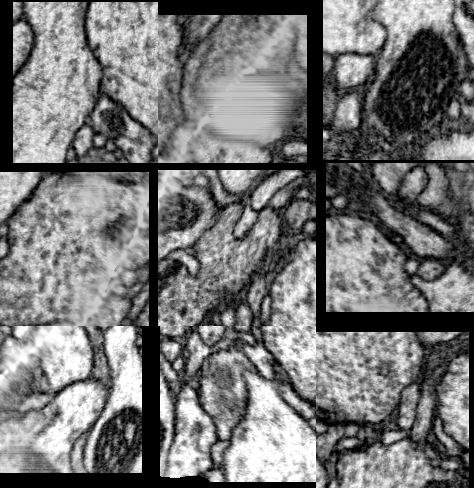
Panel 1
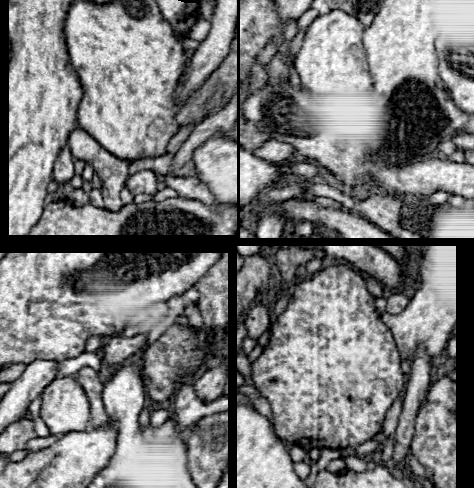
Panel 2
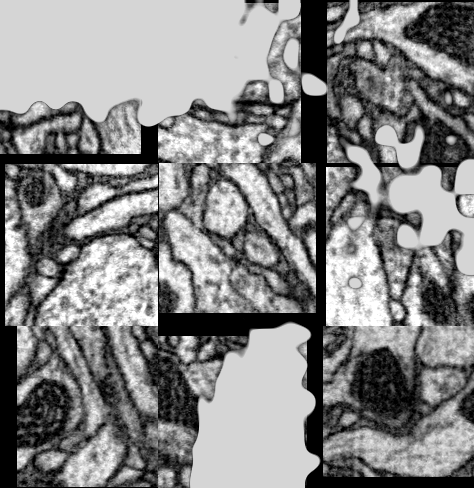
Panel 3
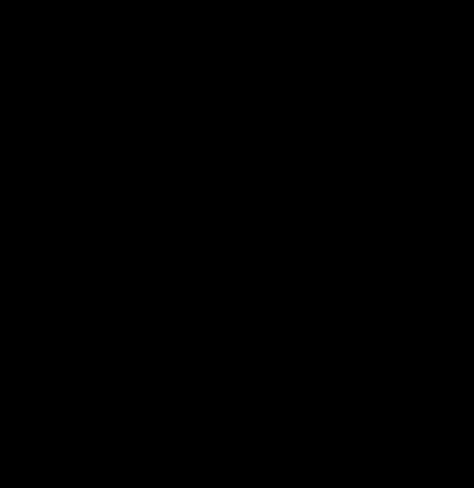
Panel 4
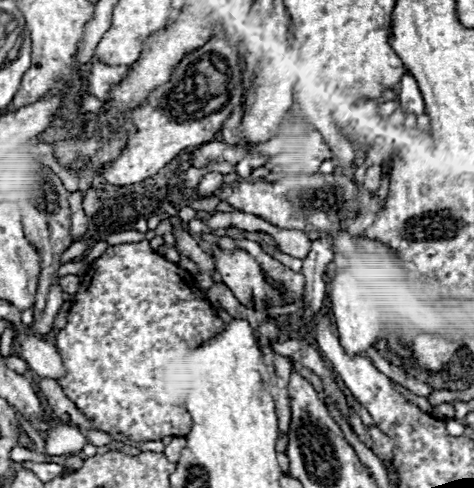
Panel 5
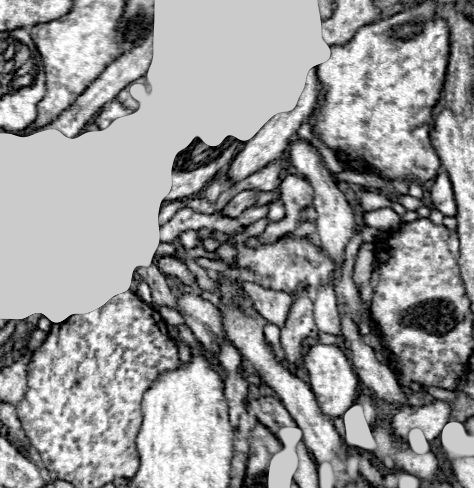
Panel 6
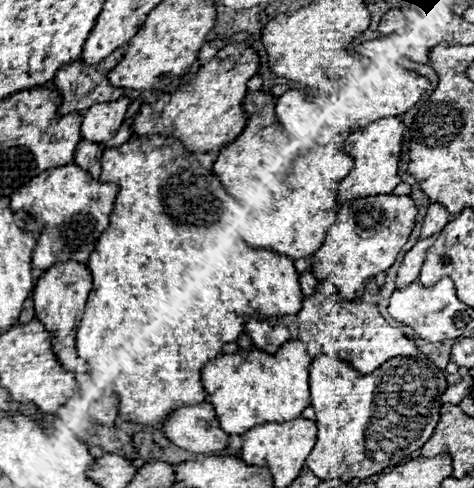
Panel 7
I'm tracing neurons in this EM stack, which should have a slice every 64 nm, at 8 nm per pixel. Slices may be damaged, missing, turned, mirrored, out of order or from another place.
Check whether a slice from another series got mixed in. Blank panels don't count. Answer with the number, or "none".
7

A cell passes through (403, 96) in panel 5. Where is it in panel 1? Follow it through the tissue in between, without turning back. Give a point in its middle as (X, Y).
(83, 139)

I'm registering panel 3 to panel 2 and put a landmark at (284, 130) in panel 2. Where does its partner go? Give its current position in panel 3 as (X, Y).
(38, 436)

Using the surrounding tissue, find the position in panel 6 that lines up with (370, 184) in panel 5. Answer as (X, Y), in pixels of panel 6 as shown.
(360, 261)

